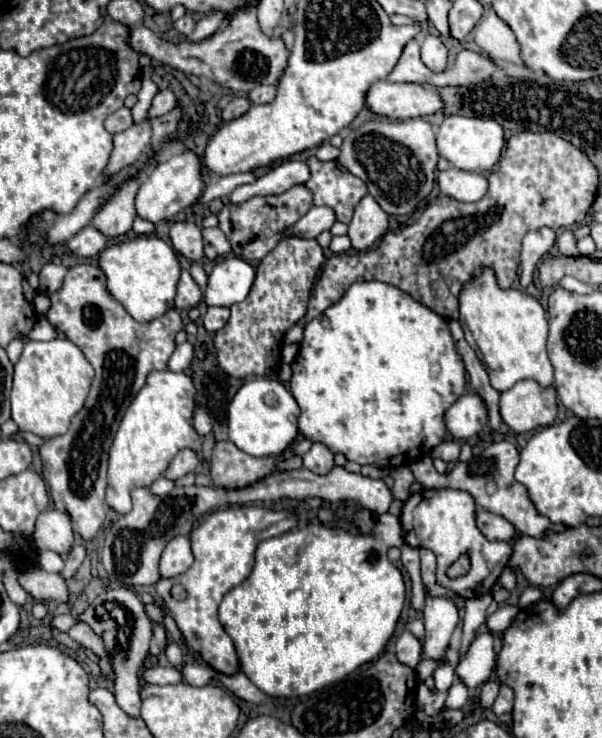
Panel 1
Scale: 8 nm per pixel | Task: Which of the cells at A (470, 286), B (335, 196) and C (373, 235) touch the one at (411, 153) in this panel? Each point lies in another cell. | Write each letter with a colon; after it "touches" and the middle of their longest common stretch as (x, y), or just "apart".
A: apart
B: touches (361, 180)
C: touches (379, 205)

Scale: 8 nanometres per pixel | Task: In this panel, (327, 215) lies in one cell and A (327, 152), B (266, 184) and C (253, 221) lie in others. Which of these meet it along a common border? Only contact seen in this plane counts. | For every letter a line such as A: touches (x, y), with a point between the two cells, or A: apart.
A: apart
B: apart
C: touches (297, 221)

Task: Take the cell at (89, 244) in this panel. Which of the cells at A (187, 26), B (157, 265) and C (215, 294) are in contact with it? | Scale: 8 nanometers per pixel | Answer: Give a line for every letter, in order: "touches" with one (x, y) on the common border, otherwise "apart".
A: apart
B: touches (103, 249)
C: apart

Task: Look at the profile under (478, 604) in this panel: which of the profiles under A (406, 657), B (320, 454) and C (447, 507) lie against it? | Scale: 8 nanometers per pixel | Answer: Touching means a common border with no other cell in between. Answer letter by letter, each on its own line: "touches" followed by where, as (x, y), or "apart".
A: apart
B: apart
C: touches (478, 596)

